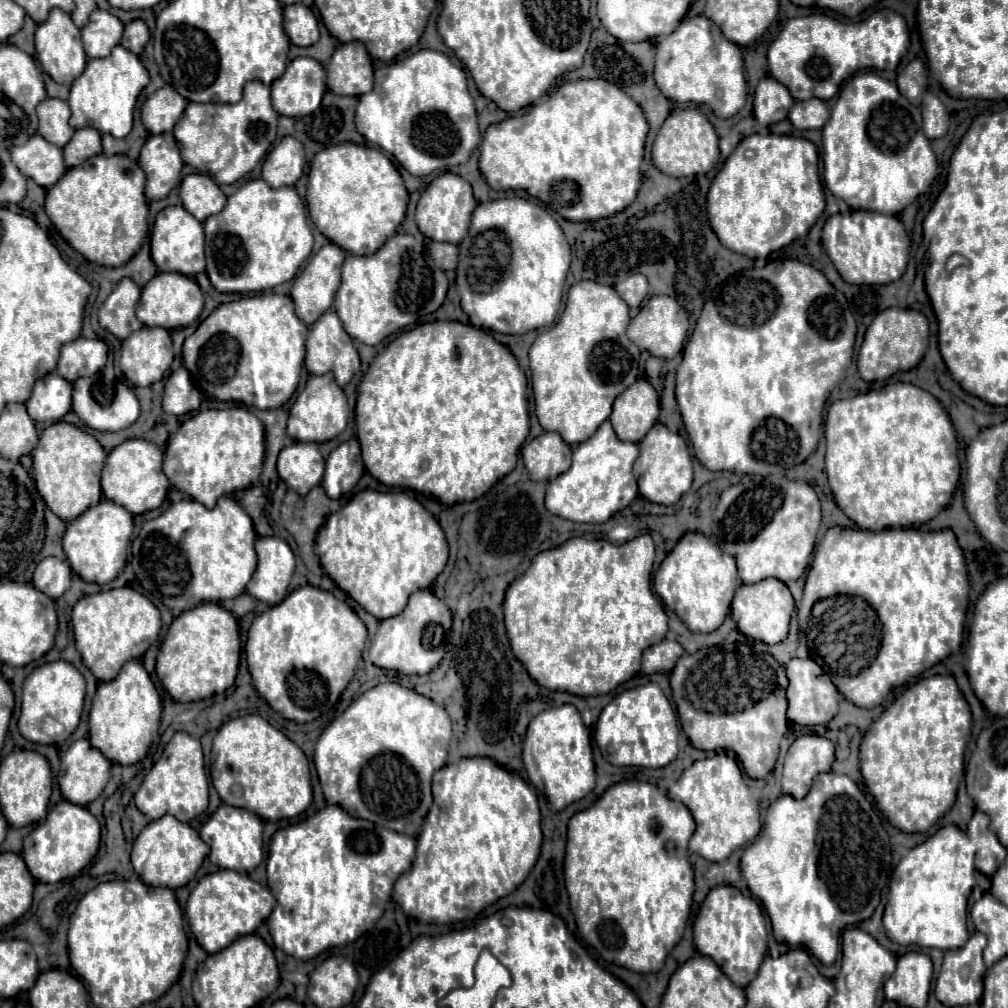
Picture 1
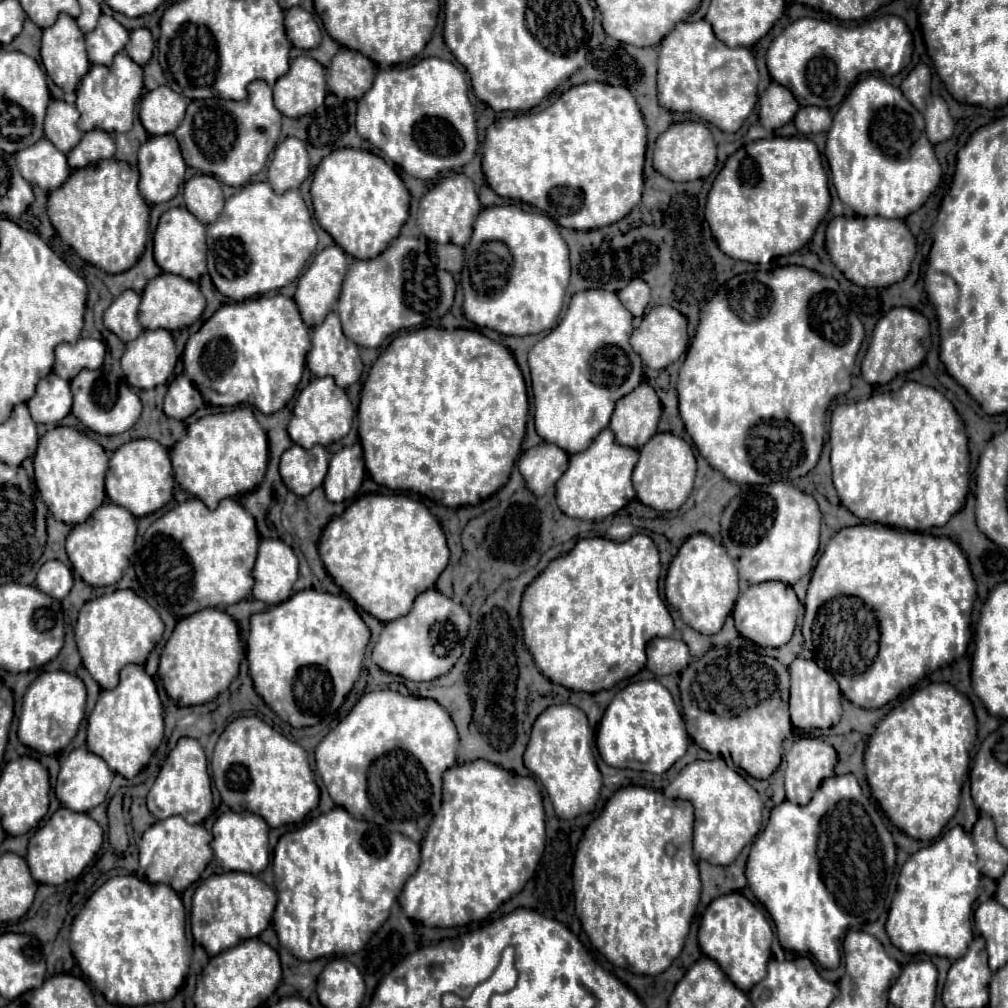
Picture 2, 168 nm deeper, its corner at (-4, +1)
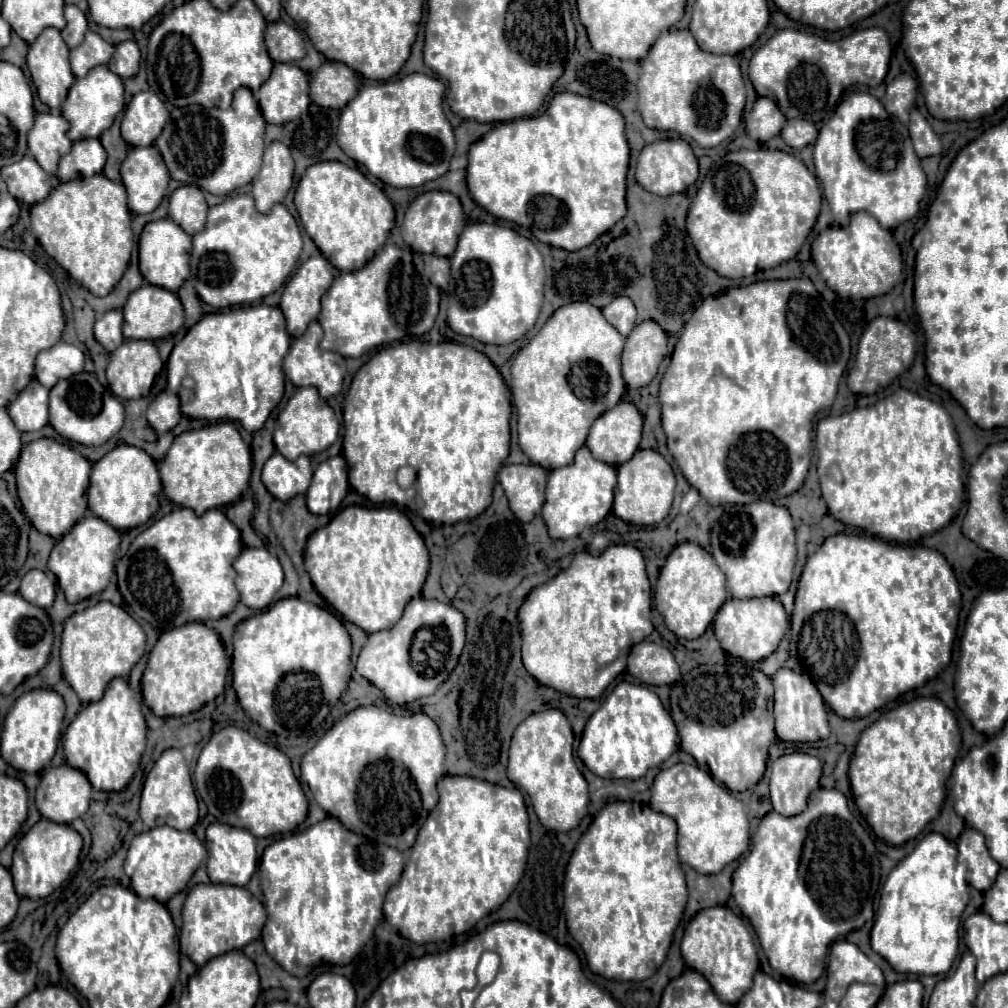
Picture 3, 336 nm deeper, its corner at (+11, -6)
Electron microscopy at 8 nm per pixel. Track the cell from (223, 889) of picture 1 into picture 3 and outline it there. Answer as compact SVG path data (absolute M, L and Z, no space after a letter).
M196 885L182 907L180 951L188 955L198 967L206 965L212 957L242 949L260 937L266 921L264 905L246 889L236 885Z

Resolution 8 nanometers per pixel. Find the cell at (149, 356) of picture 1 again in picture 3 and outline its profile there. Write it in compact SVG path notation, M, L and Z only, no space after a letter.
M128 339L110 355L106 377L116 397L138 399L150 393L160 369L162 359L152 341Z

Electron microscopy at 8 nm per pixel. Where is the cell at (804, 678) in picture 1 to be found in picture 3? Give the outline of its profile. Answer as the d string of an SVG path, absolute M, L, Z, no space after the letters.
M778 669L778 673L772 677L774 683L774 719L776 719L776 735L782 741L818 741L826 739L830 735L828 727L828 711L824 707L824 699L820 697L820 691L812 683L812 679L806 673L792 671L792 669Z

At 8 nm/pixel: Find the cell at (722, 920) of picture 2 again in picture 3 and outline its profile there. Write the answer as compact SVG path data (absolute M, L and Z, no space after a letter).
M724 905L696 913L682 937L682 957L688 967L706 977L720 1001L728 1005L738 1003L738 999L752 987L752 977L758 971L758 955L752 933L742 919Z

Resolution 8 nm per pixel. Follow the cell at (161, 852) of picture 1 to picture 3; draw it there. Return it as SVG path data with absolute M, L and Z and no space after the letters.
M156 827L132 839L124 862L124 870L132 879L130 886L138 897L142 899L152 897L160 903L166 903L170 897L174 897L188 885L190 877L206 857L208 853L204 845L192 831Z

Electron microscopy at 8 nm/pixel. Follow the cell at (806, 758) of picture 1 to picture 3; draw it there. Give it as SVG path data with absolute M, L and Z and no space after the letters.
M790 753L790 755L778 757L772 763L772 777L770 777L770 797L772 797L774 811L784 817L792 817L792 815L802 813L806 809L808 793L812 789L820 787L820 783L818 783L820 775L822 775L822 763L814 755Z

